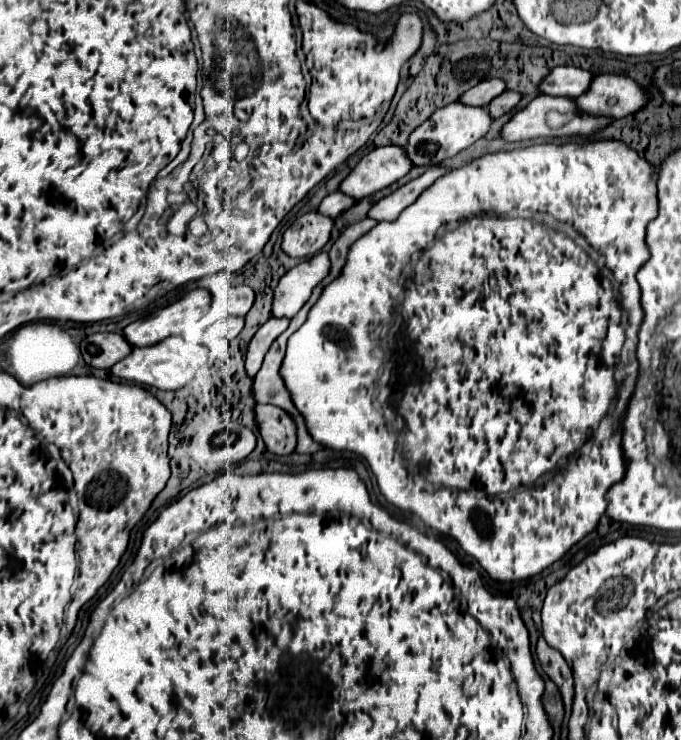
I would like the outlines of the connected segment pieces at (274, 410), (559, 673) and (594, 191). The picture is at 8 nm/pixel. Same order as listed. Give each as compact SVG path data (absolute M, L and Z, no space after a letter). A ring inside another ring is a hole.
M255 404L255 420L269 452L287 456L295 450L295 424L287 412L277 406Z
M539 636L539 640L537 640L535 654L539 658L541 670L557 684L557 688L561 692L561 698L563 698L563 706L569 712L571 710L571 696L573 696L573 674L571 674L571 668L563 660L561 652L551 648L545 642L543 636Z
M595 140L595 142L585 142L585 144L577 144L577 142L569 142L569 144L561 144L561 146L559 146L559 144L539 144L539 146L529 146L529 148L521 148L521 150L511 150L511 151L502 151L502 152L497 152L497 153L492 153L492 154L486 154L486 155L484 155L484 156L483 156L483 157L481 157L481 158L479 158L479 159L476 159L476 160L473 160L473 161L472 161L472 162L470 162L470 163L469 163L469 164L467 164L467 165L466 165L466 166L464 166L464 167L461 167L461 168L458 168L458 169L454 169L454 170L452 170L452 171L451 171L451 172L450 172L450 173L448 173L448 174L449 174L449 180L437 180L437 182L435 182L435 184L437 184L437 188L435 188L435 184L433 184L433 188L431 188L431 190L427 190L427 192L423 192L423 194L421 194L421 196L419 196L419 198L417 198L417 200L415 200L415 204L411 204L411 206L409 206L409 208L405 208L405 210L403 210L403 212L401 212L401 216L399 216L399 218L397 218L397 220L395 220L395 222L379 222L379 224L377 224L377 226L375 226L375 228L371 228L371 230L369 230L369 232L367 232L367 234L363 234L363 236L361 236L361 238L359 238L359 240L357 240L357 242L355 242L355 244L353 244L353 246L351 246L351 248L349 248L349 254L347 254L347 262L345 262L345 266L343 266L343 270L341 270L341 274L339 274L339 276L337 276L337 278L335 278L335 280L333 280L333 282L331 282L331 284L329 284L329 286L325 286L325 288L323 288L323 292L321 292L321 298L319 298L319 300L317 300L317 302L315 302L315 304L313 304L313 308L311 308L311 310L309 310L309 316L307 316L307 322L305 322L305 324L303 324L303 326L301 326L301 328L299 328L299 330L297 330L297 332L295 332L295 334L293 334L293 336L291 336L291 338L289 338L289 342L287 342L287 354L285 354L285 360L283 360L283 364L281 364L281 370L279 370L279 374L281 374L281 378L283 378L283 382L285 382L285 388L287 388L287 392L289 392L289 394L291 394L291 400L293 400L293 404L295 404L295 408L297 408L297 410L299 410L299 414L301 414L301 416L303 416L303 418L305 418L305 426L307 426L307 432L309 432L309 434L311 434L311 438L313 438L313 440L315 440L315 442L317 442L317 444L321 444L321 446L323 446L323 448L329 448L329 450L349 450L349 452L355 452L355 454L359 454L359 456L363 456L363 458L365 458L365 460L367 460L367 464L369 464L369 468L371 468L371 470L373 470L373 474L375 474L375 476L377 476L377 484L379 484L379 490L381 490L381 494L383 494L383 496L385 496L385 498L387 498L387 500L389 500L389 502L391 502L391 504L393 504L393 506L397 506L397 508L401 508L401 510L409 510L409 512L411 512L411 510L413 510L413 514L417 514L417 516L419 516L419 518L421 518L421 520L423 520L423 522L425 522L425 524L427 524L427 526L429 526L429 528L433 528L433 530L439 530L439 532L443 532L443 534L449 534L449 536L453 536L453 538L455 538L455 540L457 540L457 542L459 542L459 544L461 544L461 548L463 548L463 550L465 550L465 552L467 552L467 554L469 554L469 556L473 556L473 558L475 558L475 560L477 560L477 562L479 562L479 564L481 564L481 566L483 566L483 570L485 570L485 572L487 572L487 574L489 574L489 576L491 576L491 578L493 578L493 580L497 580L497 582L515 582L515 580L527 580L527 578L531 578L531 576L535 576L535 574L541 574L541 572L543 572L543 570L545 570L545 568L549 568L549 566L551 566L551 564L553 564L553 562L557 562L557 560L561 560L561 558L563 558L563 556L565 556L565 554L567 554L567 552L569 552L569 550L571 550L571 548L573 548L573 546L575 546L575 544L577 544L577 542L581 542L581 540L583 540L583 538L585 538L585 536L587 536L587 534L591 534L591 532L593 532L593 530L595 530L595 528L597 528L597 524L599 524L599 520L601 520L601 516L603 516L603 514L605 514L605 510L607 510L607 498L605 498L605 494L607 494L607 490L609 490L609 488L611 488L611 486L613 486L613 484L617 484L617 482L619 482L619 480L621 480L621 478L623 478L623 476L625 476L625 468L627 468L627 464L629 464L629 460L609 460L609 458L603 458L603 460L581 460L581 458L599 458L599 456L605 456L605 454L607 454L607 452L609 452L609 454L611 454L611 452L613 452L613 450L615 450L615 452L617 452L617 450L619 450L619 448L621 448L621 452L623 452L623 446L621 446L621 438L623 438L623 418L625 418L625 414L627 414L627 406L629 406L629 402L631 402L631 398L633 398L633 392L635 392L635 386L637 386L637 378L639 378L639 360L637 360L637 356L635 356L635 350L637 350L637 332L639 332L639 328L641 328L641 322L643 322L643 308L641 308L641 288L639 288L639 282L637 282L637 278L635 278L635 274L637 274L637 272L639 272L639 268L641 268L641 266L643 266L643 264L645 264L645 262L647 262L647 260L649 260L649 258L651 258L651 254L649 254L649 246L647 246L647 242L645 242L645 232L647 232L647 224L649 224L649 222L651 222L651 220L655 220L655 218L657 218L657 212L659 212L659 210L657 210L657 208L659 208L659 198L657 198L657 178L659 178L659 176L657 176L657 172L655 172L655 168L653 168L653 166L651 166L651 164L649 164L649 162L647 162L647 160L645 160L645 158L643 158L643 156L639 156L639 154L637 154L637 152L635 152L635 150L633 150L633 148L629 148L629 146L627 146L627 144L625 144L625 142L623 142L623 140ZM513 208L519 208L519 210L529 210L529 208L530 208L530 211L535 211L535 212L539 212L539 211L543 211L543 212L549 212L549 214L553 214L553 216L555 216L555 218L557 218L557 220L558 220L558 221L561 221L561 222L565 222L565 224L567 224L567 222L569 222L569 224L573 224L573 226L575 226L575 230L577 230L577 232L579 232L579 234L581 234L581 236L585 236L585 238L587 238L587 242L589 242L589 244L591 244L591 248L593 248L593 250L597 250L597 252L603 252L603 254L605 254L605 258L607 258L607 260L605 260L605 264L607 264L607 268L609 268L609 270L611 270L611 272L613 272L613 278L615 278L615 280L617 280L617 282L619 282L619 290L617 290L617 292L619 292L619 298L621 298L621 308L619 308L619 302L617 302L617 294L615 294L615 290L613 290L613 280L611 280L611 278L609 278L609 276L607 276L607 270L601 270L601 268L599 268L599 266L597 266L597 262L595 262L595 260L591 260L591 256L589 256L589 254L587 254L587 252L585 252L585 250L583 250L583 248L581 248L581 246L579 246L579 244L577 244L577 242L575 242L575 240L571 240L571 238L569 238L569 236L567 236L567 234L565 234L565 232L561 232L561 230L553 230L553 228L549 228L549 226L547 226L547 224L545 224L545 222L537 222L537 220L533 220L533 218L529 218L529 217L528 217L528 216L526 216L526 215L523 215L523 216L518 216L518 215L517 215L517 214L512 214L512 215L509 215L509 216L503 216L503 214L507 214L507 212L511 212L511 210L513 210ZM447 222L459 222L459 226L457 226L457 228L455 228L455 230L451 230L451 232L445 232L445 234L443 234L443 236L441 236L441 238L437 238L437 240L435 240L435 232L437 232L437 228L439 228L439 226L441 226L441 224L447 224ZM419 248L423 248L423 250L421 250L421 254L419 254L419 262L417 262L417 264L415 264L415 266L413 266L413 274L411 274L411 276L407 276L407 280L405 280L405 278L406 278L406 276L405 276L405 272L404 272L404 271L405 271L405 268L406 268L406 267L407 267L407 266L408 266L408 265L409 265L409 263L410 263L410 262L411 262L411 252L419 252ZM404 282L405 282L405 300L403 300L403 302L401 302L401 286L404 286ZM400 304L401 304L401 316L409 316L409 318L407 318L407 322L409 322L409 326L407 326L407 328L411 328L411 362L409 362L409 366L407 366L407 362L405 362L405 366L401 366L401 368L399 368L399 370L397 370L397 372L395 372L395 368L393 368L393 374L391 374L391 380L389 380L389 388L393 388L393 404L397 404L397 420L395 420L395 422L393 422L393 426L395 426L395 432L397 432L397 434L403 434L403 456L405 456L405 460L415 460L415 462L409 462L409 466L411 466L411 468L415 468L415 470L417 470L417 472L421 472L421 474L423 474L423 476L425 476L425 480L427 480L427 482L429 482L429 484L423 484L423 486L419 486L419 488L415 488L415 484L413 484L413 478L411 478L411 476L409 476L409 470L407 470L407 468L405 468L405 464L403 464L403 460L391 460L391 444L395 444L395 452L397 452L397 436L395 436L395 434L391 434L391 432L387 432L387 428L385 428L385 426L383 426L383 416L381 416L381 414L379 414L379 412L375 412L375 410L373 410L373 404L371 404L371 402L373 402L373 388L375 388L375 382L377 382L377 372L379 372L379 368L381 368L381 364L379 364L379 362L377 362L377 360L365 360L365 354L369 354L369 352L371 352L371 350L373 350L373 348L375 348L375 346L379 346L379 334L381 334L381 330L382 330L382 328L383 328L383 327L384 327L384 326L385 326L385 325L386 325L386 324L390 324L390 323L391 323L391 322L392 322L392 321L393 321L393 320L391 320L391 318L393 318L393 310L395 310L395 307L396 307L396 306L399 306L399 305L400 305ZM621 310L625 310L625 314L627 314L627 322L629 322L629 328L627 328L627 336L625 336L625 326L623 326L623 320L621 320ZM621 360L623 360L623 364L619 364L619 368L615 368L615 378L617 378L617 380L619 380L619 386L617 386L617 382L615 382L615 378L613 378L613 370L611 370L611 368L609 368L609 366L613 366L613 364L615 364L615 362L621 362ZM609 410L611 410L611 416L613 416L613 418L615 418L615 436L611 436L611 440L605 440L605 442L603 442L603 444L597 444L597 446L593 446L593 448L591 448L591 452L589 452L589 454L581 454L581 458L577 458L577 460L573 460L573 458L575 458L575 456L579 456L579 450L581 450L581 446L583 446L583 444L585 444L585 442L589 442L589 440L591 440L591 434L593 434L593 430L595 430L595 428L597 428L597 426L599 426L599 422L601 422L601 420L603 420L603 418L605 418L605 416L607 416L607 412L609 412ZM551 468L561 468L561 472L557 472L557 474L555 474L555 476L553 476L553 478L551 478L551 480L549 480L549 482L547 482L547 484L545 484L545 486L543 486L543 488L529 488L529 486L533 486L533 484L535 484L535 482L537 482L537 480L539 480L539 478L541 478L541 476L543 476L543 474L547 474L547 472L551 472ZM475 490L479 490L479 492L483 492L483 494L485 494L485 496L487 496L487 498L493 498L493 500L477 500L477 504L475 504L475 500L465 500L465 502L463 502L463 500L455 500L455 494L459 494L459 492L475 492Z

